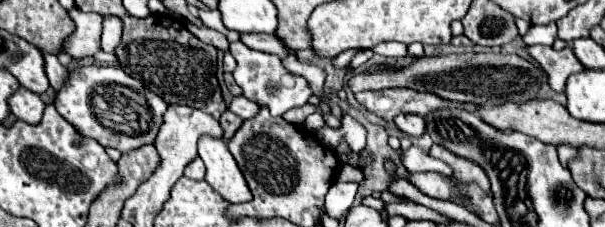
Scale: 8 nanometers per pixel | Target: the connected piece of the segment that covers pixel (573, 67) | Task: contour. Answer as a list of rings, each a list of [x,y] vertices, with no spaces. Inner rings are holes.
[[[529,46],[529,54],[539,62],[543,70],[547,70],[549,86],[555,92],[565,92],[567,78],[585,70],[569,46],[565,46],[559,52],[551,46]]]

